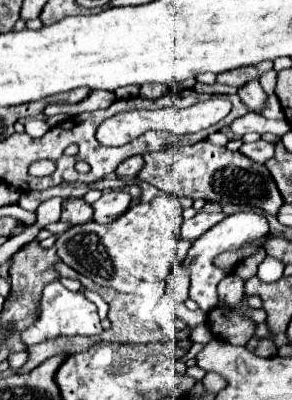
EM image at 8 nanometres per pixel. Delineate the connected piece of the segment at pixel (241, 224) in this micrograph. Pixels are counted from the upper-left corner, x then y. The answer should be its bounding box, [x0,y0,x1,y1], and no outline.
[184,213,268,311]

